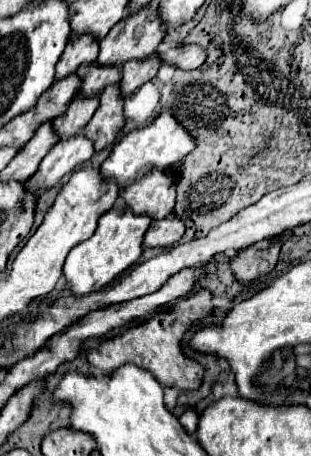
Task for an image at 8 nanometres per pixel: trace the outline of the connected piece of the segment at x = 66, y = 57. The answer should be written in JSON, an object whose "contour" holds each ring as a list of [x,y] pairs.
{"contour":[[[90,35],[76,37],[74,43],[68,43],[58,65],[56,65],[56,81],[66,79],[66,75],[76,73],[80,65],[90,65],[98,57],[98,39]]]}

